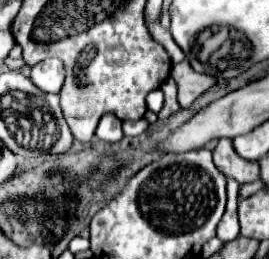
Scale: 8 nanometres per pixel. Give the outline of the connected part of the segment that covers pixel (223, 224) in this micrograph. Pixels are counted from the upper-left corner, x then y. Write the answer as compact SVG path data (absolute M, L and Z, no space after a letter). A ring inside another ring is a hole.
M228 179L228 203L226 203L226 213L224 217L220 219L220 225L218 225L218 237L222 241L232 241L238 237L238 231L240 231L240 225L238 225L238 191L240 191L240 185L238 181L232 181Z

